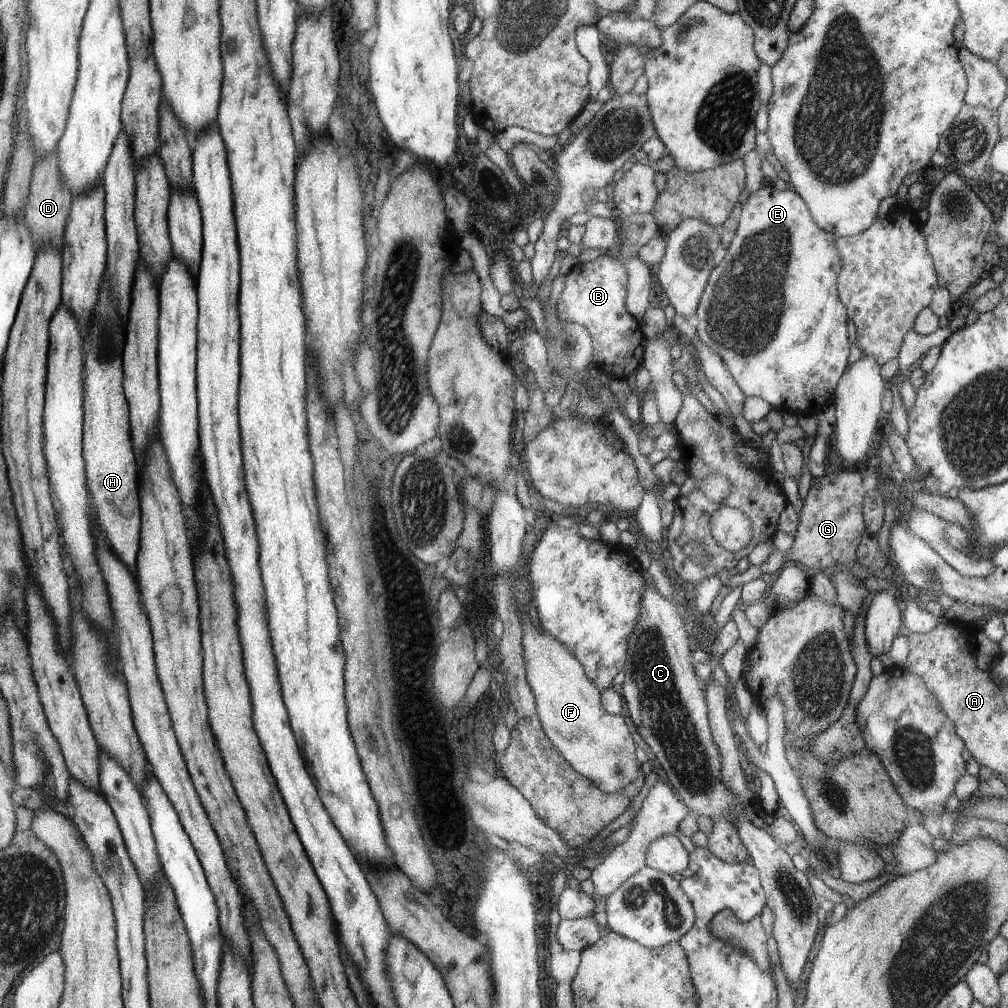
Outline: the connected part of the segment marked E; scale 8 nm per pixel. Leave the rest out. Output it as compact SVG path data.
M764 183L759 190L749 194L745 204L741 206L735 234L726 246L726 252L722 260L708 274L706 285L694 312L698 322L695 330L699 341L720 356L720 359L728 368L729 374L733 377L735 384L737 384L737 387L745 397L761 398L779 412L790 413L796 416L801 414L817 415L830 406L825 404L825 402L831 398L833 388L835 388L839 376L844 374L843 368L845 368L847 352L849 352L847 350L849 348L847 346L847 330L845 330L847 314L845 314L845 306L837 300L840 269L841 262L839 262L838 248L835 246L835 237L818 228L814 220L811 220L806 202L793 189L788 188L783 190L783 192L779 192L775 190L772 184Z

